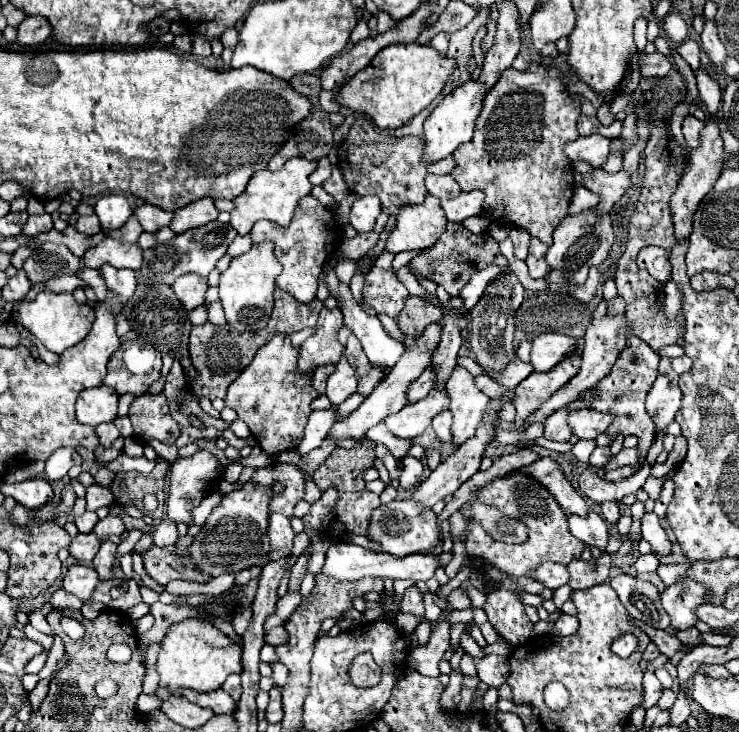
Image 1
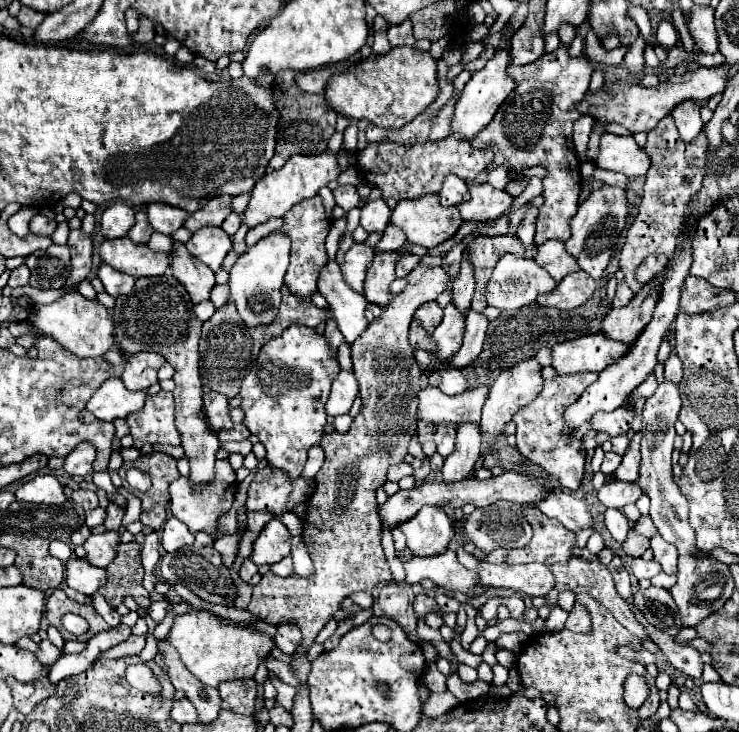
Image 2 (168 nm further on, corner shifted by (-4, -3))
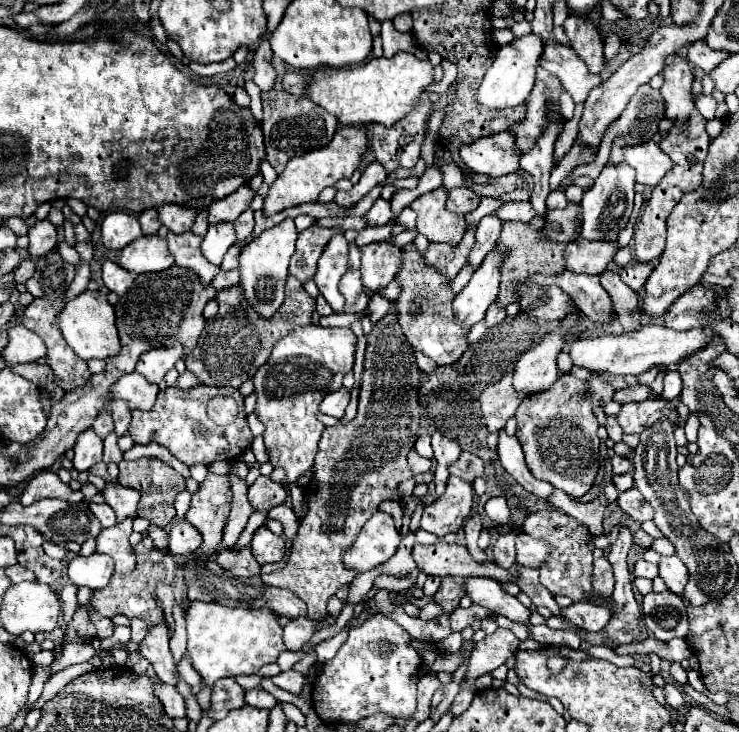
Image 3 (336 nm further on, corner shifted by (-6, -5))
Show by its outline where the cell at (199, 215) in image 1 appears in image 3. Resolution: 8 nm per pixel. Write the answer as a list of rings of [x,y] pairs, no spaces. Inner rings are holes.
[[[242,185],[236,189],[236,193],[230,193],[228,197],[222,197],[220,201],[214,201],[210,205],[210,223],[222,223],[222,221],[236,221],[240,213],[244,213],[250,207],[250,201],[254,199],[254,191],[248,185]]]

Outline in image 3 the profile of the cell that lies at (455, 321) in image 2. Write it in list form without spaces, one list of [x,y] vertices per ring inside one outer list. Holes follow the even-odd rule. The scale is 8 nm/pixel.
[[[496,245],[482,261],[482,265],[474,271],[470,283],[454,297],[454,313],[456,321],[464,323],[464,329],[470,329],[474,323],[482,321],[486,309],[492,301],[496,301],[500,287],[500,265],[508,253],[506,245]]]

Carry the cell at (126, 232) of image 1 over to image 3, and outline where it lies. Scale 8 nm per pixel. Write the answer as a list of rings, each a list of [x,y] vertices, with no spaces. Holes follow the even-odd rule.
[[[146,209],[146,211],[142,211],[140,213],[140,217],[138,217],[138,221],[140,221],[140,225],[142,225],[142,231],[144,231],[144,235],[154,235],[154,233],[158,233],[158,229],[160,229],[160,219],[158,219],[158,211],[156,209]]]

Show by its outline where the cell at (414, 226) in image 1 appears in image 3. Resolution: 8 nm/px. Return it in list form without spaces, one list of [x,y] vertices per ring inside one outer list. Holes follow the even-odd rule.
[[[438,187],[438,189],[414,199],[414,203],[410,207],[418,215],[416,227],[418,227],[420,235],[424,235],[428,241],[448,243],[450,247],[454,247],[464,237],[466,219],[446,211],[446,207],[444,207],[446,197],[448,197],[448,191],[444,187]]]

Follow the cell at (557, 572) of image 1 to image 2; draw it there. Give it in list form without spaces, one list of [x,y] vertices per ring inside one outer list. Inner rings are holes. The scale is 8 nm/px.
[[[480,563],[480,585],[483,587],[512,587],[524,591],[532,597],[546,595],[554,589],[556,577],[544,563],[530,563],[530,565],[490,565]]]

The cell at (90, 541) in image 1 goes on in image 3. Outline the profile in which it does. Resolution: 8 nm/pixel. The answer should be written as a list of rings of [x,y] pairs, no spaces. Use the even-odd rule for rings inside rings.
[[[132,517],[118,523],[116,527],[102,529],[102,533],[96,539],[96,553],[106,553],[116,563],[116,573],[130,573],[136,567],[136,557],[132,551],[132,545],[128,543],[128,537],[132,533]]]

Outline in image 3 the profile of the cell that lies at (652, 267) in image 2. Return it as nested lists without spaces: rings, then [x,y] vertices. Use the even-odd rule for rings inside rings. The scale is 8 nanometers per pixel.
[[[634,263],[634,265],[626,265],[620,269],[620,277],[622,281],[632,287],[634,291],[640,291],[648,279],[648,275],[652,273],[654,265],[652,263]]]

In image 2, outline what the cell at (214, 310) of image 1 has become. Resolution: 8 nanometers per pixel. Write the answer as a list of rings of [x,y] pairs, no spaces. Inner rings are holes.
[[[216,285],[210,295],[210,301],[214,303],[216,309],[220,309],[228,301],[228,285]]]

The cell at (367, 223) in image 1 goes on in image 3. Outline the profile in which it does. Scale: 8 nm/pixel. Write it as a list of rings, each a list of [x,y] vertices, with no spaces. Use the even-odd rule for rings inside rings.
[[[380,197],[380,199],[368,209],[366,217],[368,217],[368,223],[370,223],[372,227],[376,227],[376,225],[386,225],[386,223],[394,221],[394,213],[392,213],[392,209],[390,209],[390,201],[386,201],[386,199]]]

